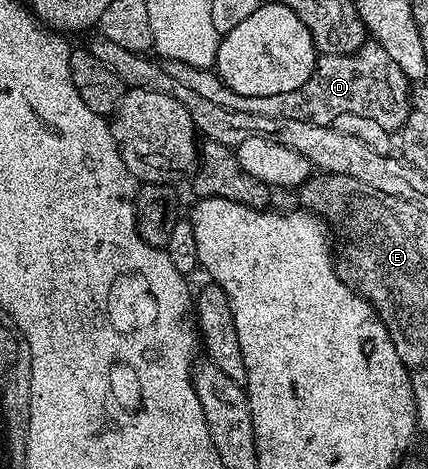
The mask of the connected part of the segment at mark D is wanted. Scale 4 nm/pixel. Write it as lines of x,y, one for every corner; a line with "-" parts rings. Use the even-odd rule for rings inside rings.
367,43
357,53
319,56
308,83
304,83
304,87
296,87
296,91
284,91
284,95
236,95
218,78
213,68
194,69
191,65
179,61
169,62
165,71
172,75
172,79
184,83
184,87
192,87
196,95
208,99
211,103
225,109
272,115
272,119
304,119
304,123
333,125
336,115
364,115
368,119
376,119
380,127
398,131
412,112
405,74
399,72
388,51
384,51
384,47
377,43

